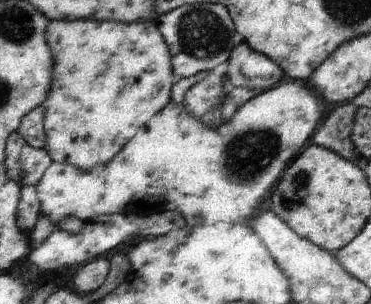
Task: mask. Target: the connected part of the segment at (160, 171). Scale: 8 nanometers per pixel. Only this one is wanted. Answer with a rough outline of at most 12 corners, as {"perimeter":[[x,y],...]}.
{"perimeter":[[285,79],[218,130],[170,102],[41,215],[249,224],[324,99]]}

